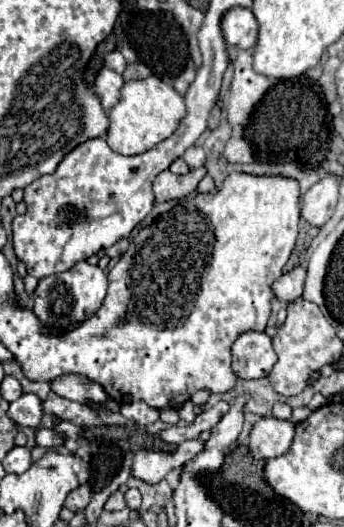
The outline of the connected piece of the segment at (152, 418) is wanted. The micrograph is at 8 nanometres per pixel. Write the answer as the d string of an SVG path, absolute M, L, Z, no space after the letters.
M143 401L121 405L121 413L125 415L125 419L129 419L129 421L133 421L137 425L151 425L151 423L155 423L159 419L159 411L151 409Z

